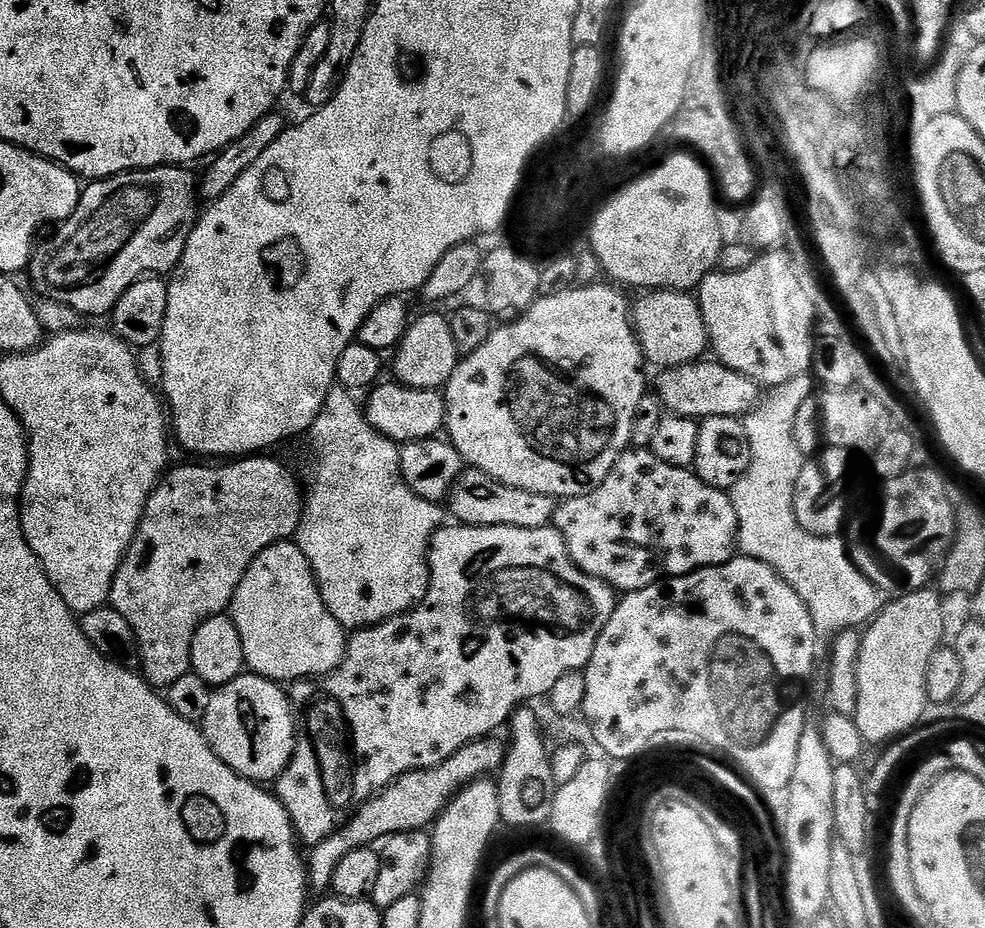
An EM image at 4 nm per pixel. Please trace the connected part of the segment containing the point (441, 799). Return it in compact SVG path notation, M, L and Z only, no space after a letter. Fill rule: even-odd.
M485 738L475 740L454 753L449 760L442 762L433 768L419 768L413 772L402 774L388 788L383 788L375 796L371 796L365 804L360 805L355 812L352 813L351 819L339 828L334 834L330 834L322 842L311 845L310 851L307 853L306 863L308 865L308 887L313 893L324 894L332 887L332 875L334 870L338 870L338 862L342 862L342 858L346 858L346 854L350 854L350 850L355 848L366 848L375 845L378 842L384 842L389 837L398 835L400 832L419 832L427 829L435 824L444 807L452 801L460 789L467 784L473 784L475 780L482 780L491 777L493 774L499 773L500 768L504 765L504 754L506 748L502 743L499 744L496 738Z

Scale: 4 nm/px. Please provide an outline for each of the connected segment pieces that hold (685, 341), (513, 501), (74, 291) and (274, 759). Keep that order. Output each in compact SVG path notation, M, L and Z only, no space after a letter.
M648 290L641 296L644 297L637 304L635 301L631 305L630 319L649 365L657 364L657 369L663 370L695 364L709 351L708 327L695 295L671 290Z
M468 468L461 472L448 493L447 507L457 516L459 523L473 528L489 528L490 526L514 526L534 530L549 527L555 521L558 500L555 496L534 494L530 490L518 490L514 486L506 486L485 472L476 468Z
M187 167L142 168L139 172L123 172L105 180L89 183L80 193L80 201L67 220L55 229L56 237L44 260L40 254L30 261L30 284L46 300L64 303L81 317L107 317L116 304L134 286L134 282L153 274L168 274L186 250L186 242L198 219L198 180Z
M242 674L215 689L202 731L206 742L239 776L261 786L279 780L296 749L296 717L287 691L265 676Z

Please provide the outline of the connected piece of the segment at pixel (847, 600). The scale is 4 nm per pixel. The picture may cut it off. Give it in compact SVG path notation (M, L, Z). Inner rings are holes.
M811 375L790 378L790 382L782 382L776 388L767 389L760 403L743 417L746 438L750 438L750 466L742 478L730 489L734 502L734 514L738 514L738 548L741 553L766 566L773 568L782 579L806 602L806 610L810 610L810 618L814 618L817 637L835 637L837 632L845 632L848 628L857 630L875 620L886 603L886 593L866 574L862 574L859 566L852 561L850 548L843 539L835 536L812 536L801 526L794 510L794 490L798 478L806 463L806 453L798 450L798 442L794 442L794 422L798 418L798 410L802 410L802 402L813 399Z

